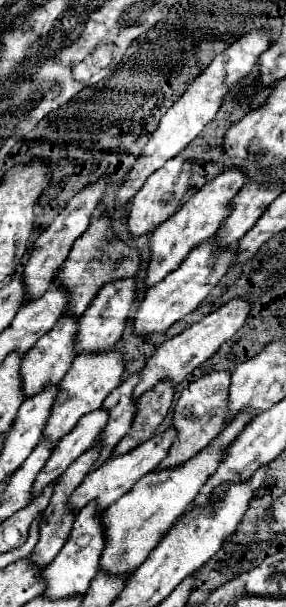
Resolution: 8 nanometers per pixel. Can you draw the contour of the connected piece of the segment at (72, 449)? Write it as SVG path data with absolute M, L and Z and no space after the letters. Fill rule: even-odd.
M97 409L83 415L83 419L73 427L73 431L55 445L51 457L47 459L47 465L39 471L39 477L35 479L35 493L39 493L39 489L43 489L47 481L55 481L55 477L59 477L81 453L85 453L95 443L105 425L105 409Z

